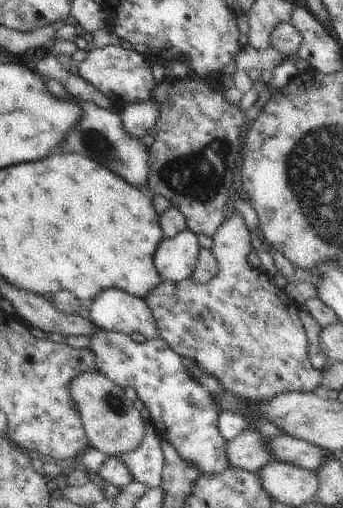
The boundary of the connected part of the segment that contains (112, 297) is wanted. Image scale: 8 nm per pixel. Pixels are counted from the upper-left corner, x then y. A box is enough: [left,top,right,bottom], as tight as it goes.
[84,289,161,339]

